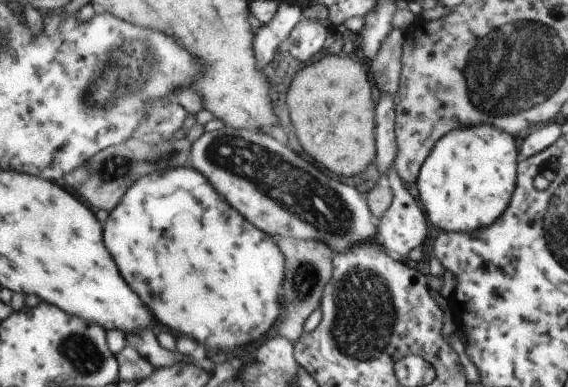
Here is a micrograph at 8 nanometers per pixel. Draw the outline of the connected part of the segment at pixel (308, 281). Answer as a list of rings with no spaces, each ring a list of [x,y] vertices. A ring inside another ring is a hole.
[[[282,239],[282,241],[278,241],[278,247],[286,255],[286,276],[285,284],[281,290],[281,305],[284,315],[286,315],[286,309],[288,309],[288,317],[286,317],[284,325],[280,327],[280,331],[276,331],[275,334],[285,336],[292,343],[298,343],[302,335],[305,335],[306,321],[314,314],[314,311],[321,308],[326,287],[333,280],[333,262],[336,253],[326,243],[318,243],[318,241]]]

